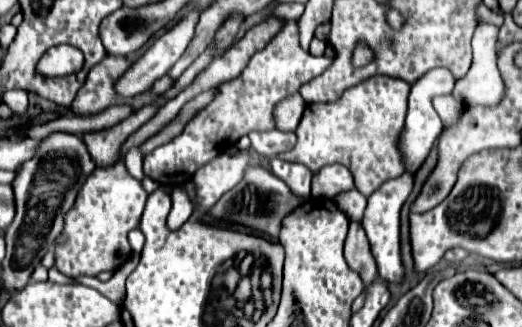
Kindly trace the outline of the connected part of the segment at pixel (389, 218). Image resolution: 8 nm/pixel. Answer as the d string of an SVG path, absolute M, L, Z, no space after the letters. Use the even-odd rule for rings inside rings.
M402 174L394 180L388 180L368 198L368 206L366 206L366 212L362 218L362 226L370 240L380 278L384 278L386 282L392 282L392 284L402 282L402 278L404 278L404 268L400 262L400 208L402 208L404 200L408 198L410 190L412 190L412 174Z

